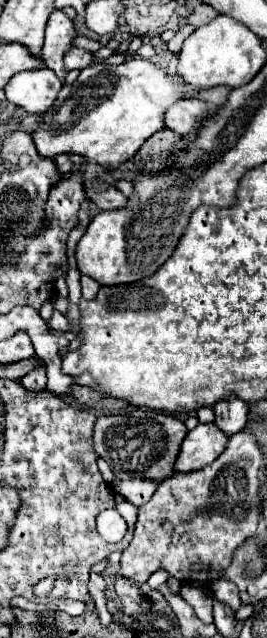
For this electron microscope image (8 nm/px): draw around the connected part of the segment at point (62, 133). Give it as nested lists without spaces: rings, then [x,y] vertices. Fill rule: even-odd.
[[[131,58],[119,66],[105,64],[83,68],[75,82],[63,84],[55,104],[41,116],[41,122],[31,134],[35,148],[43,158],[55,158],[57,154],[79,154],[89,160],[95,160],[103,168],[119,168],[123,162],[135,156],[135,152],[143,146],[147,138],[151,138],[165,126],[163,116],[171,104],[183,100],[183,88],[191,86],[187,86],[179,76],[169,78],[165,66],[143,58]]]

